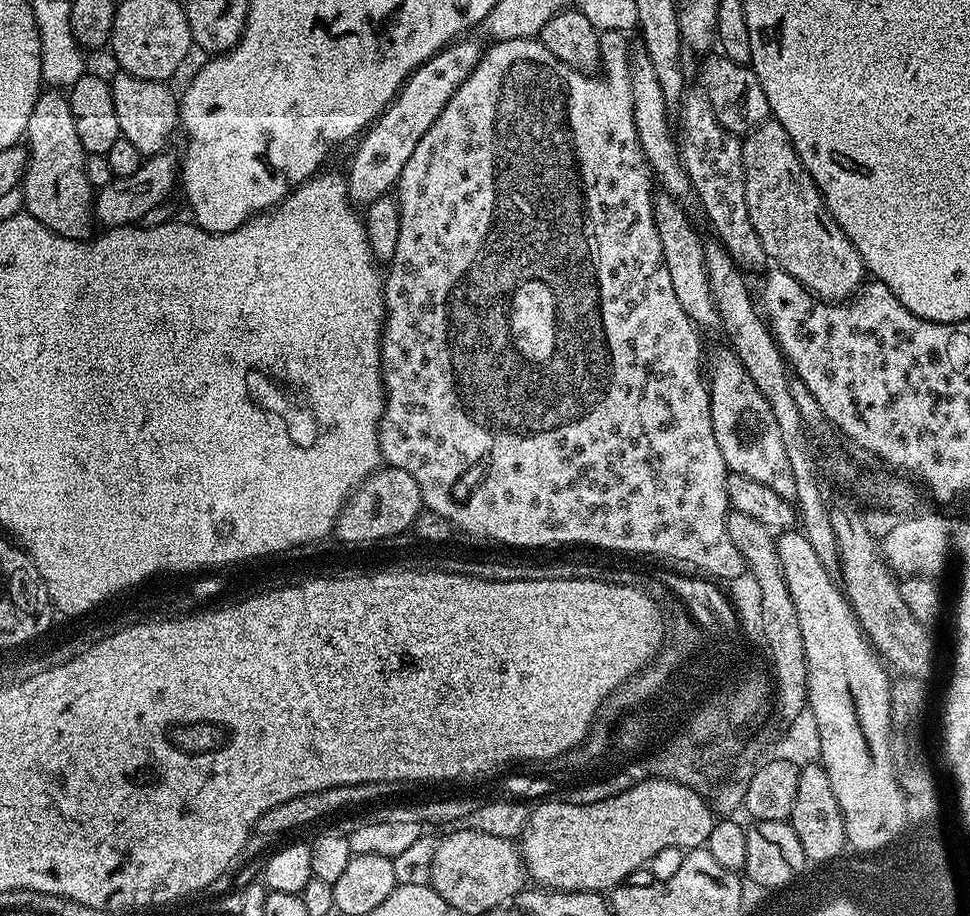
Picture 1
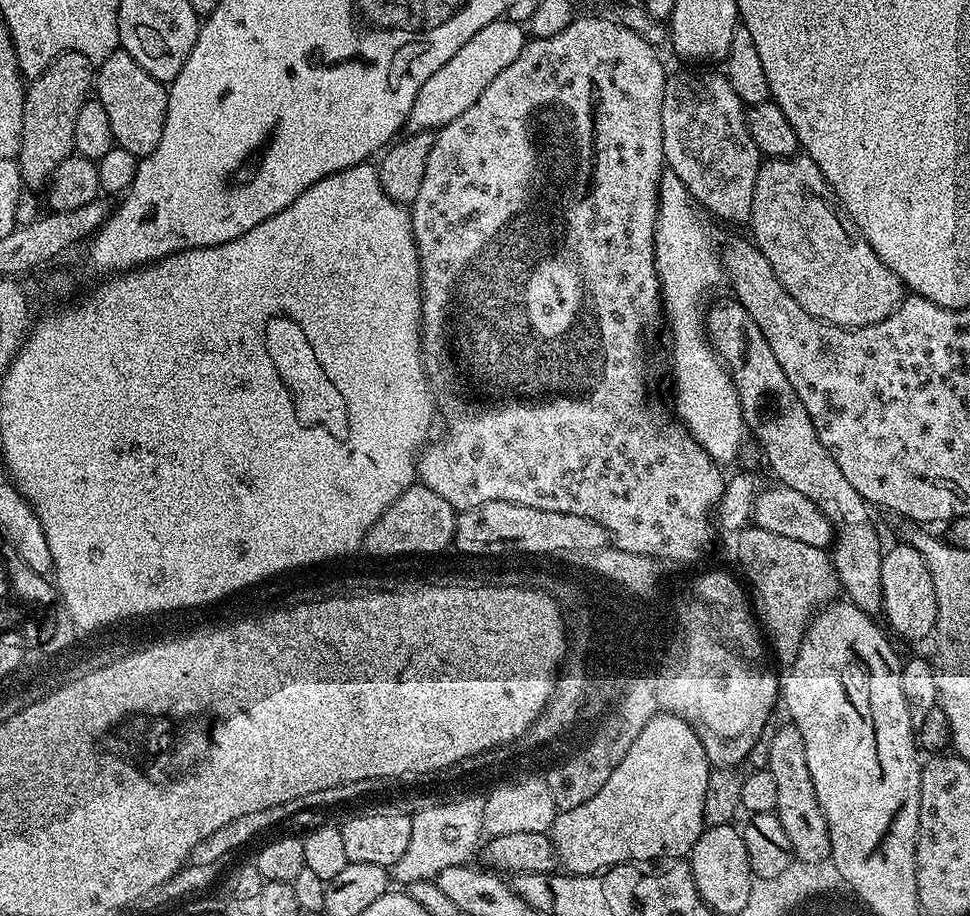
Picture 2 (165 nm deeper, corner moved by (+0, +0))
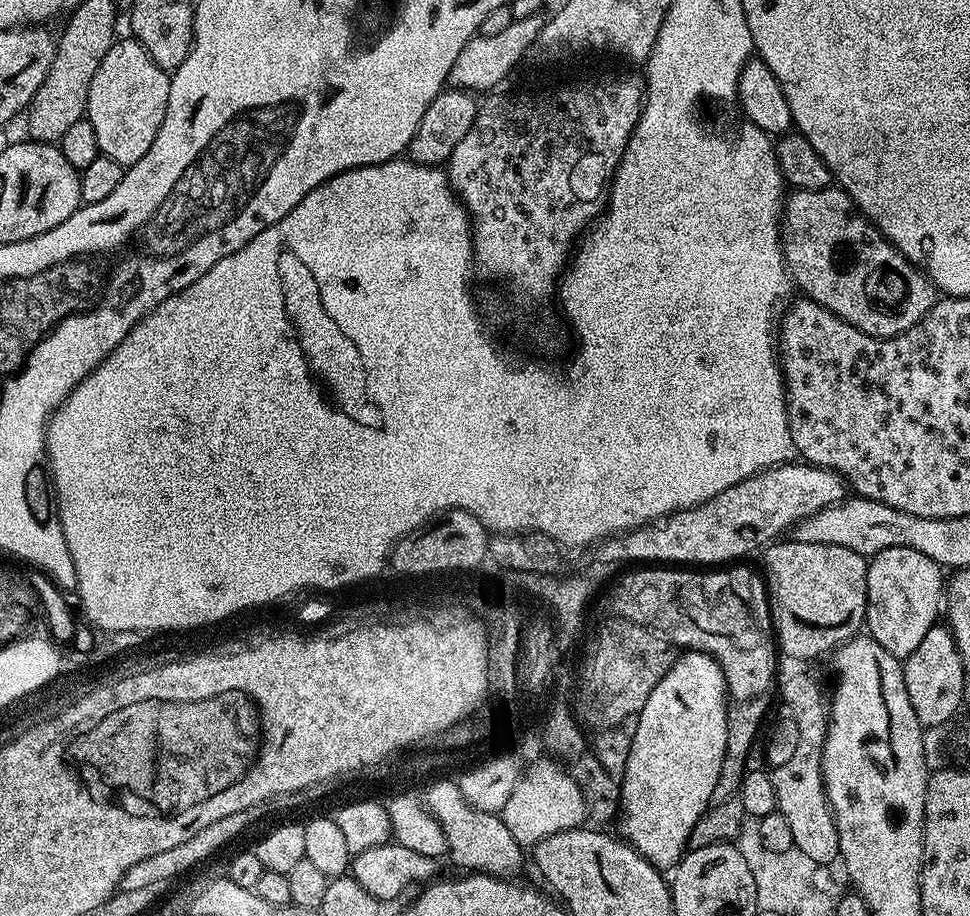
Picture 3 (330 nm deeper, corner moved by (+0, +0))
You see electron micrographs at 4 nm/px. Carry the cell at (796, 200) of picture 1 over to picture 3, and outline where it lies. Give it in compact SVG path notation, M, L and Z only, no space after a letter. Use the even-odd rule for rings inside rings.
M839 186L822 190L795 189L782 204L782 243L784 267L793 285L799 291L801 288L807 299L818 302L838 318L850 322L850 326L871 336L887 338L910 330L910 326L918 323L937 302L936 285L862 215L856 203Z

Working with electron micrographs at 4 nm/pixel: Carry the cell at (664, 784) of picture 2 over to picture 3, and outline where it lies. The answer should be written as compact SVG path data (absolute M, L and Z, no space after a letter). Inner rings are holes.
M688 650L676 656L665 676L650 691L645 705L635 721L632 742L627 745L629 758L619 781L619 835L632 845L642 858L661 870L680 863L688 848L692 827L704 817L711 805L711 795L717 785L719 770L726 754L727 726L730 709L730 689L724 669L714 656L699 650Z

